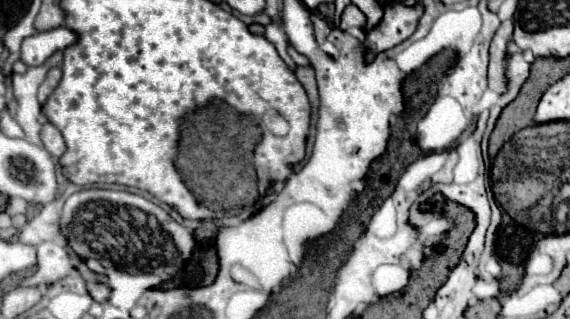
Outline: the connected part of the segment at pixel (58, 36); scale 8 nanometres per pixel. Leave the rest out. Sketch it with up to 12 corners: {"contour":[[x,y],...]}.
{"contour":[[66,28],[36,32],[22,42],[26,66],[44,64],[78,36]]}

